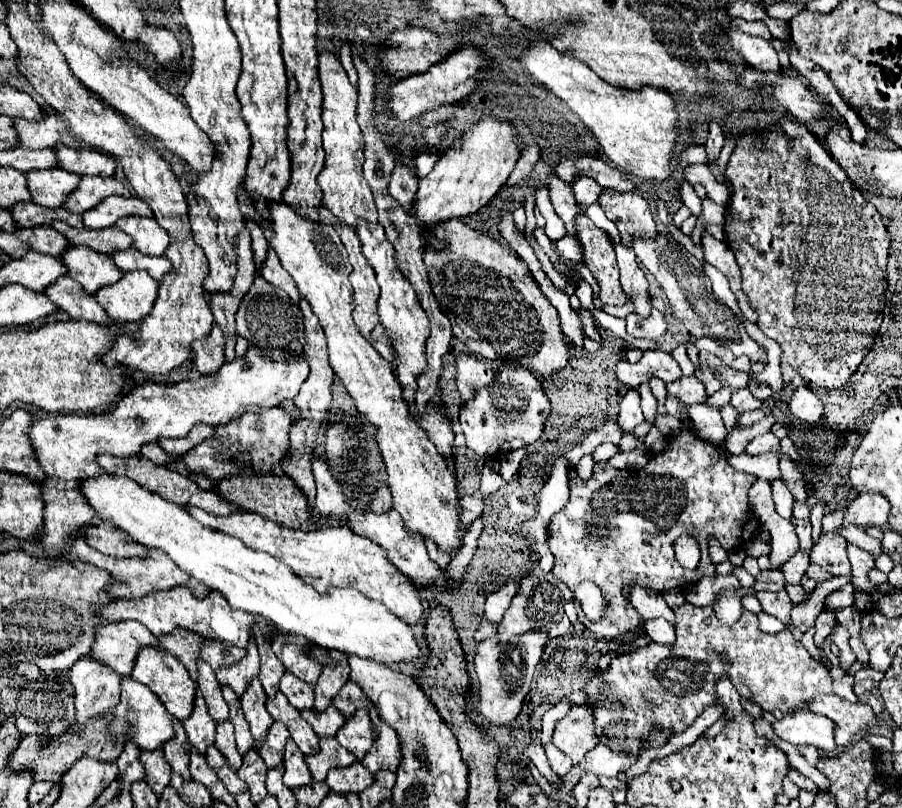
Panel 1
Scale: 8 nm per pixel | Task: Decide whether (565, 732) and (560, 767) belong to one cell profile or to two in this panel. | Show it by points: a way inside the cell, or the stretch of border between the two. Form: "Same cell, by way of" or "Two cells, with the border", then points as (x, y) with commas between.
Two cells, with the border (552, 742), (554, 742), (554, 745), (558, 749), (560, 749), (560, 751), (563, 751), (572, 760), (573, 765)

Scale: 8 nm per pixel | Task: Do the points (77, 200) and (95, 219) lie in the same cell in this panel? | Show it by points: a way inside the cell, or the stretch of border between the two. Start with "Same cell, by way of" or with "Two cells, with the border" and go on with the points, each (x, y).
Two cells, with the border (82, 214), (92, 210), (98, 203), (103, 202), (104, 199), (112, 195), (121, 195), (127, 198), (132, 195)

